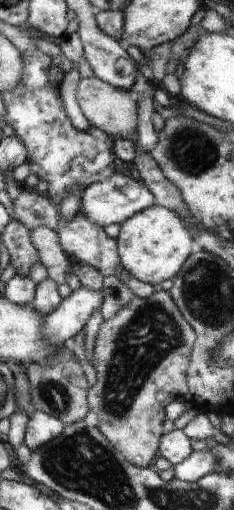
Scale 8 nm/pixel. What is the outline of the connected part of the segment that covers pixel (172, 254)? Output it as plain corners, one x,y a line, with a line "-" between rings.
153,205
151,208
132,216
121,224
116,240
121,264
128,273
152,287
166,280
172,280
191,257
194,238
188,226
174,211

